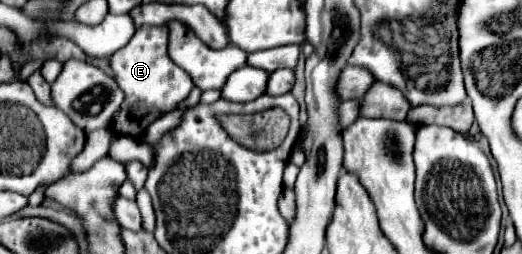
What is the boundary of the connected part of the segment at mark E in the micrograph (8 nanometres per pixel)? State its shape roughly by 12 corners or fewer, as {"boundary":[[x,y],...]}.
{"boundary":[[141,26],[111,56],[125,92],[113,128],[135,138],[193,88],[167,26]]}

